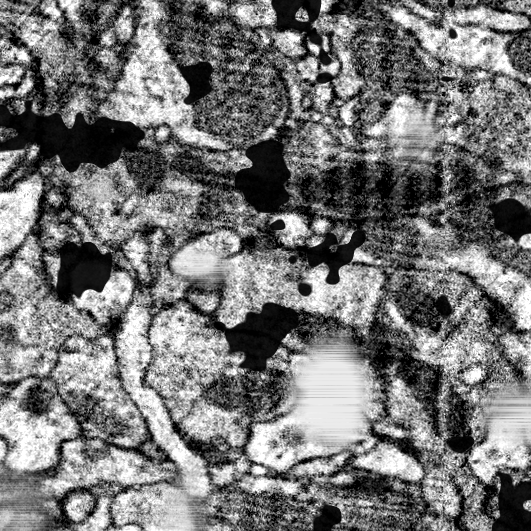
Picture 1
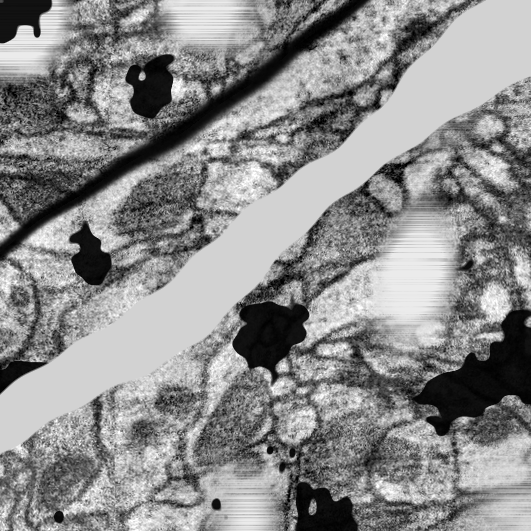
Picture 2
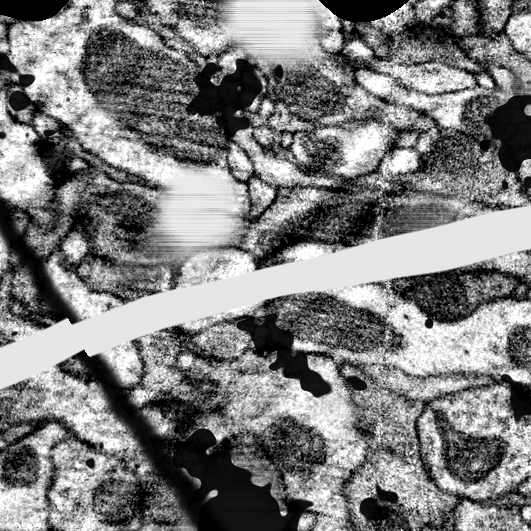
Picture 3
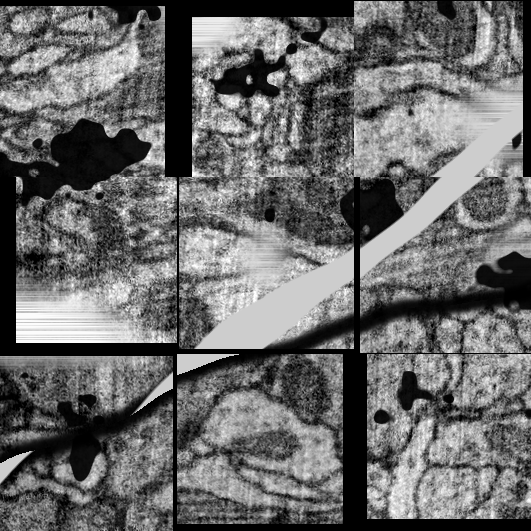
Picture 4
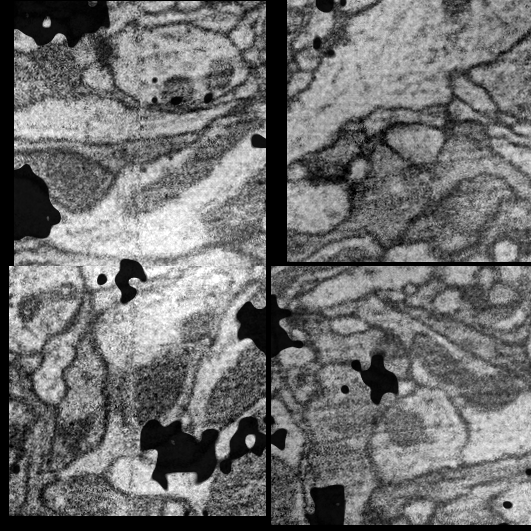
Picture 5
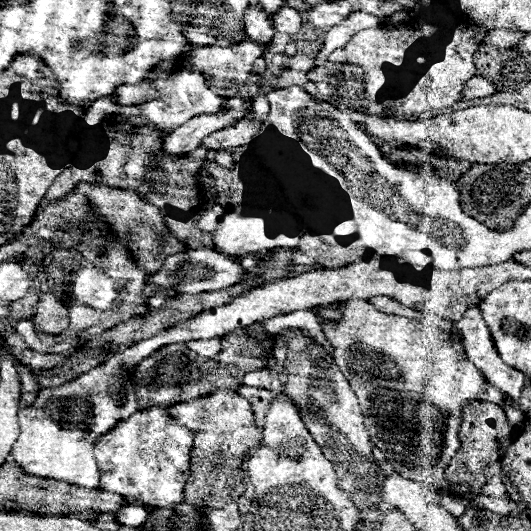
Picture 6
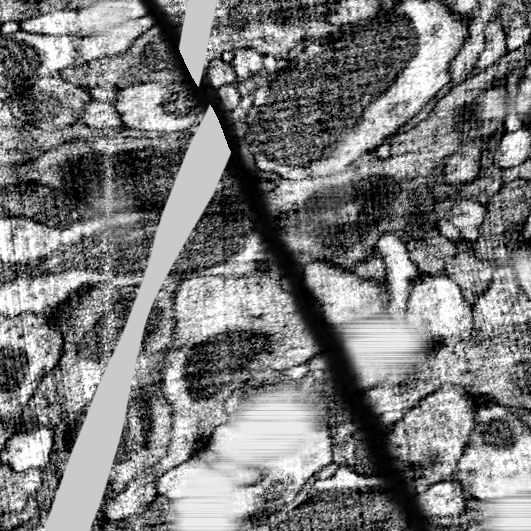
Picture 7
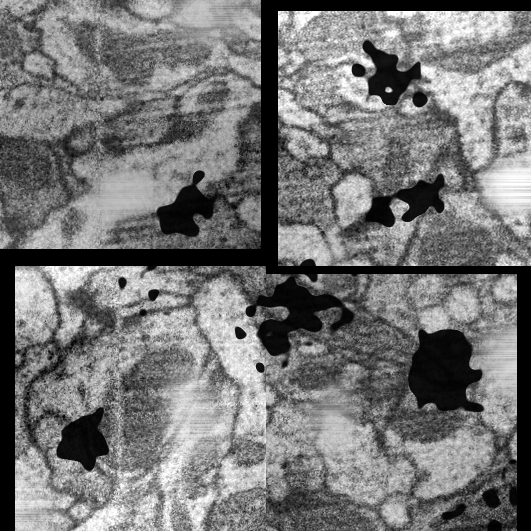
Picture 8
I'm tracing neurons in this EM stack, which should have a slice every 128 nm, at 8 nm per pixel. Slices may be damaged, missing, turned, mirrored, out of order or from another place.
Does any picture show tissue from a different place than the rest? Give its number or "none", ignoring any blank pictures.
none

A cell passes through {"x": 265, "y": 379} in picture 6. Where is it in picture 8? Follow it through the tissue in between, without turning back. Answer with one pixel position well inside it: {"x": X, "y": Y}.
{"x": 266, "y": 394}

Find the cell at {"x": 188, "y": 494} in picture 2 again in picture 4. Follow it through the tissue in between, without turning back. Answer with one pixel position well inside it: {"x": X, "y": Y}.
{"x": 283, "y": 484}

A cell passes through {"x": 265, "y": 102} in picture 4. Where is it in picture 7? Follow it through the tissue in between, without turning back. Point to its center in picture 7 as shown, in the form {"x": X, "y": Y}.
{"x": 229, "y": 97}

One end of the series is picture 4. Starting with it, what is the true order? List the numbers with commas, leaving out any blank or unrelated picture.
4, 1, 7, 3, 2, 5, 6, 8

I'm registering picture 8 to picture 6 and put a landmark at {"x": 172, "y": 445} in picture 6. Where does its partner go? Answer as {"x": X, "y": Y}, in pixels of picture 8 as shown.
{"x": 343, "y": 453}

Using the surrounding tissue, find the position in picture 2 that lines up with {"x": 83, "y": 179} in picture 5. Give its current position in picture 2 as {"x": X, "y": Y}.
{"x": 48, "y": 197}

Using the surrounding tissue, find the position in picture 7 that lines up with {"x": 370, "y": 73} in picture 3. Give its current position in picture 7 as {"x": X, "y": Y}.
{"x": 134, "y": 12}

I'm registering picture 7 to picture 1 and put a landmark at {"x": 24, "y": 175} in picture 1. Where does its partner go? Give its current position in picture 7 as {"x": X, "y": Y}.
{"x": 514, "y": 203}

